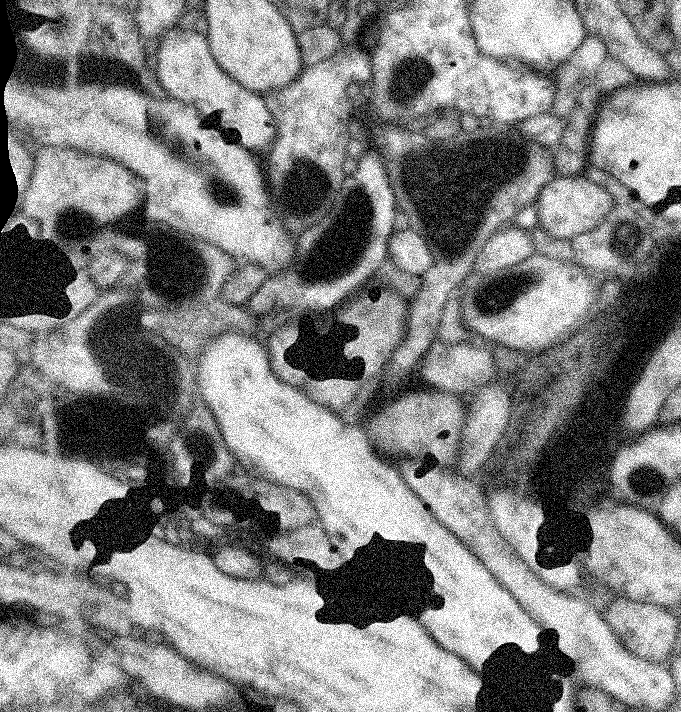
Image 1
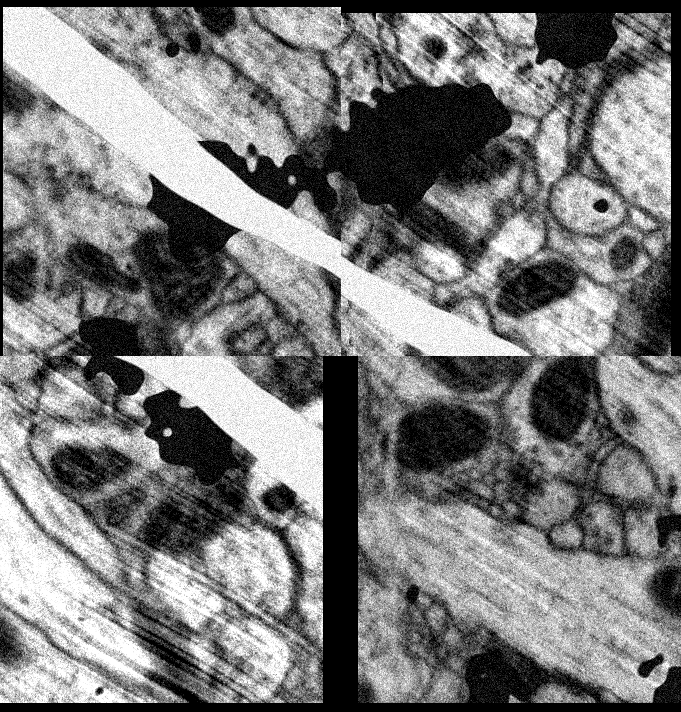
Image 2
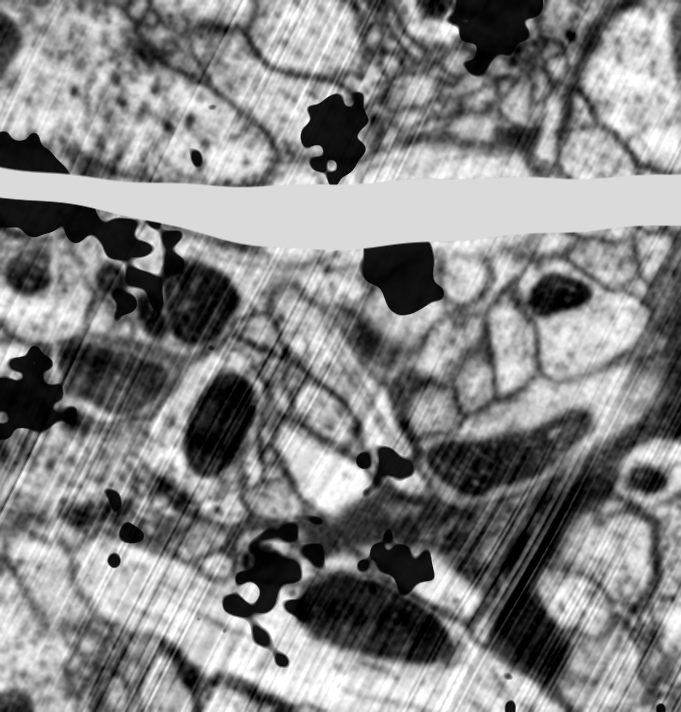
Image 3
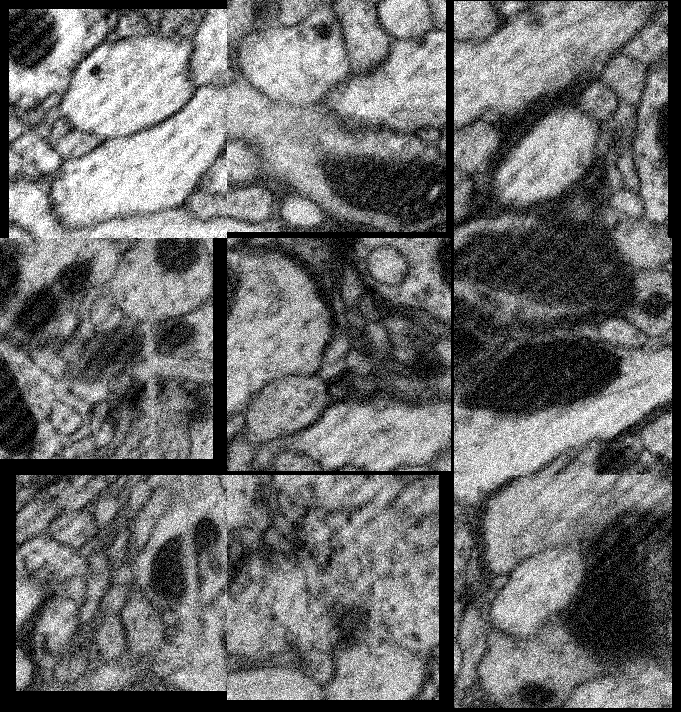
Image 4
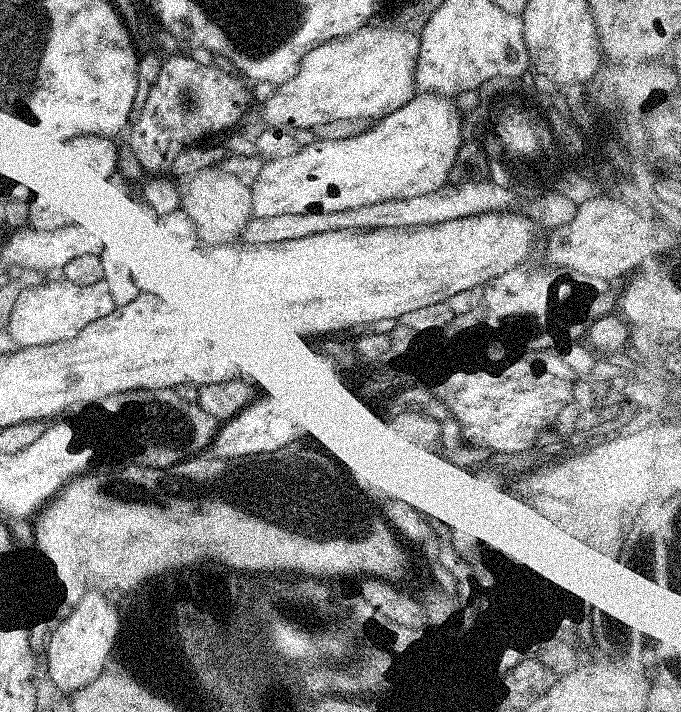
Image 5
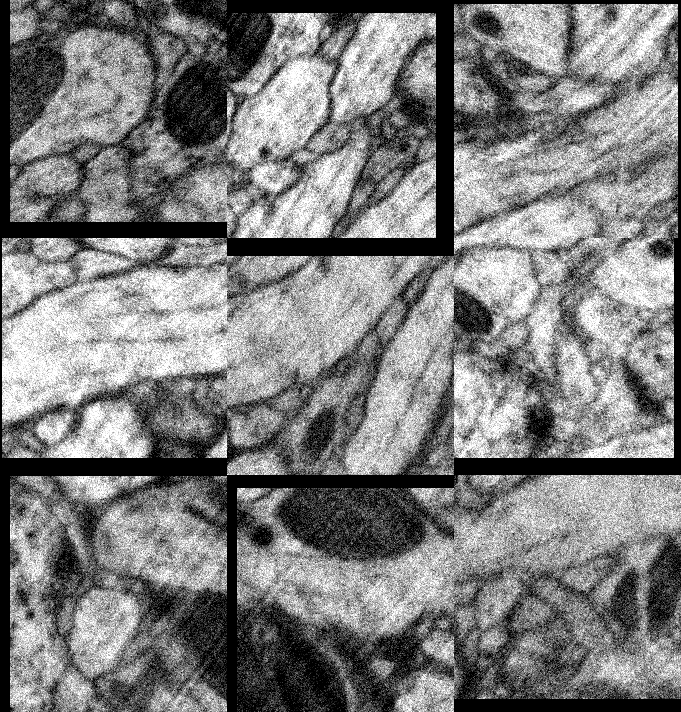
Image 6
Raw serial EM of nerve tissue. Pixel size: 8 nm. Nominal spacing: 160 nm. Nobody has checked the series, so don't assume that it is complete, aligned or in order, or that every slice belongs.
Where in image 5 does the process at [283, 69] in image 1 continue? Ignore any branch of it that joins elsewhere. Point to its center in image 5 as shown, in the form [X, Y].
[361, 75]

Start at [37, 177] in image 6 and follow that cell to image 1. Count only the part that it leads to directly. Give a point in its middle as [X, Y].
[571, 205]

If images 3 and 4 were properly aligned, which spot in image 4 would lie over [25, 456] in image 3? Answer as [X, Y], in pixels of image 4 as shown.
[179, 416]

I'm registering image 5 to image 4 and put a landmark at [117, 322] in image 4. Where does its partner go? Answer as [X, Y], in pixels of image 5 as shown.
[620, 325]

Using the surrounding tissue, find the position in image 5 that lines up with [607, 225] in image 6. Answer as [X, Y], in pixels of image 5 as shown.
[640, 239]

